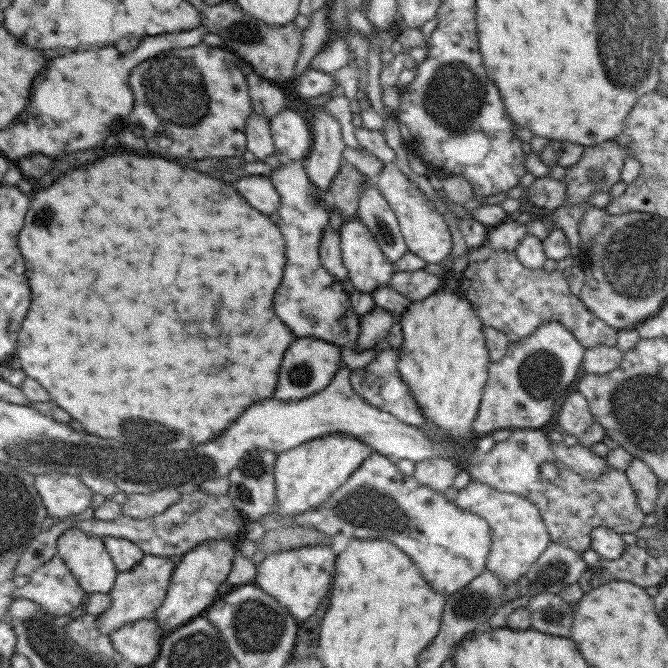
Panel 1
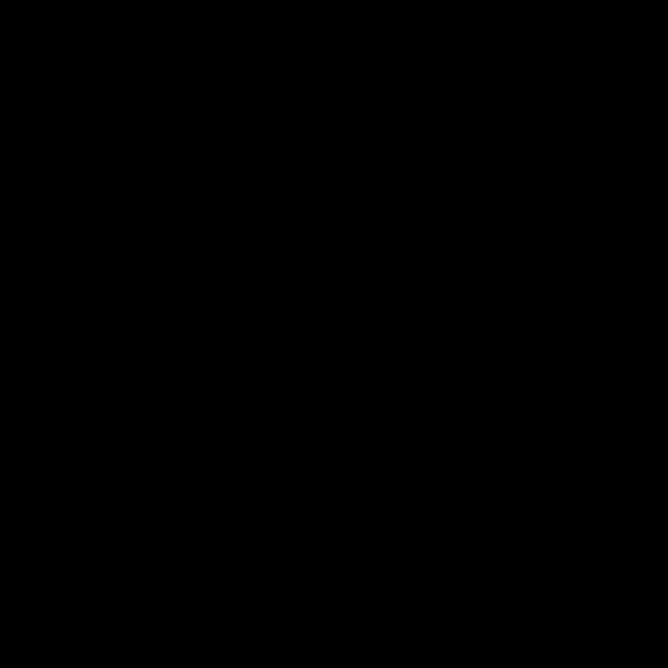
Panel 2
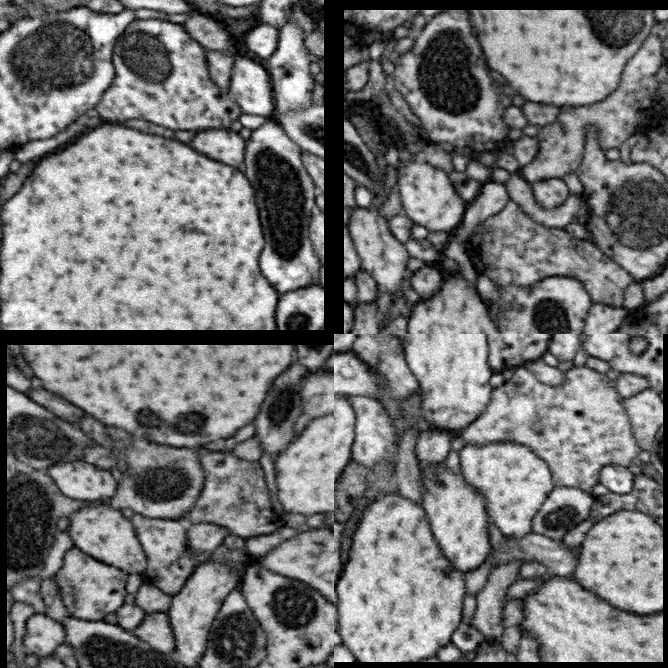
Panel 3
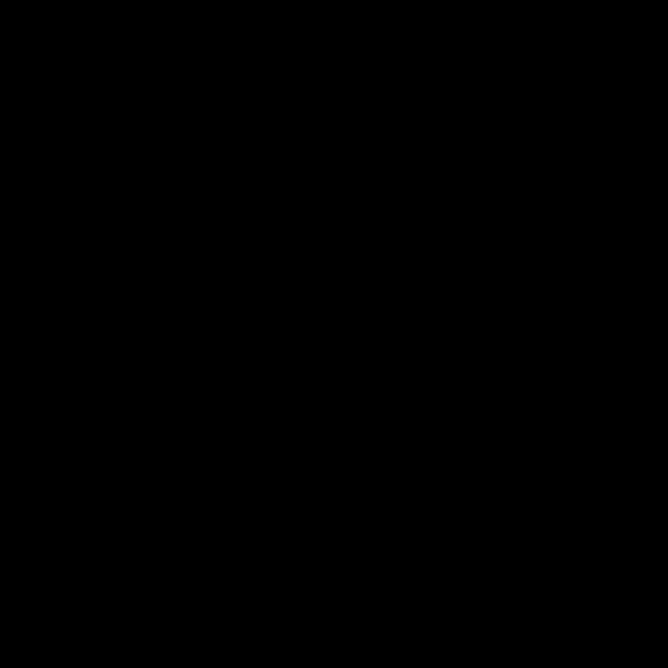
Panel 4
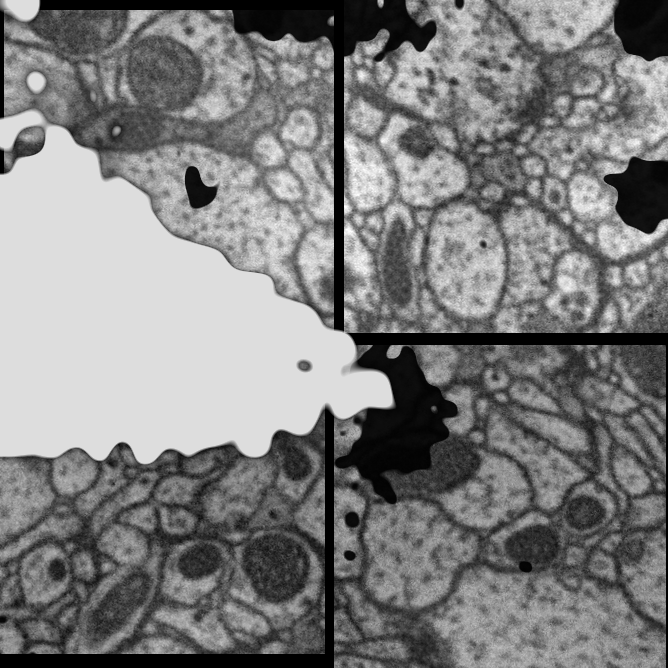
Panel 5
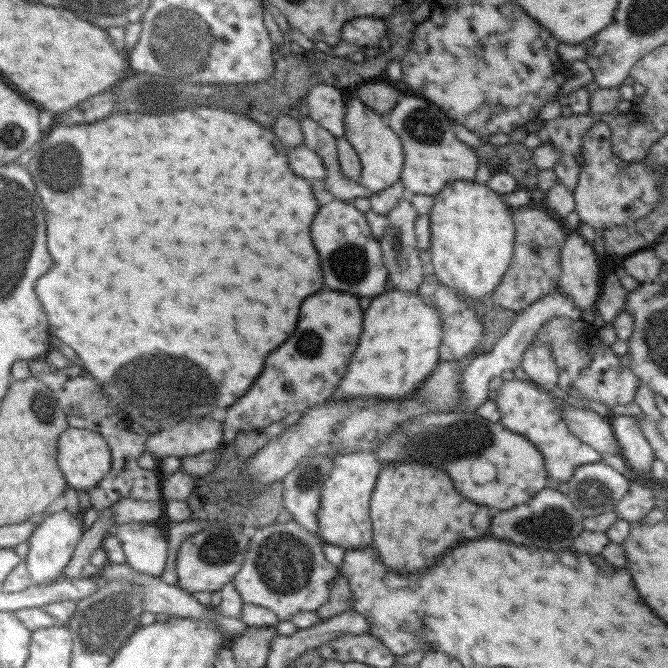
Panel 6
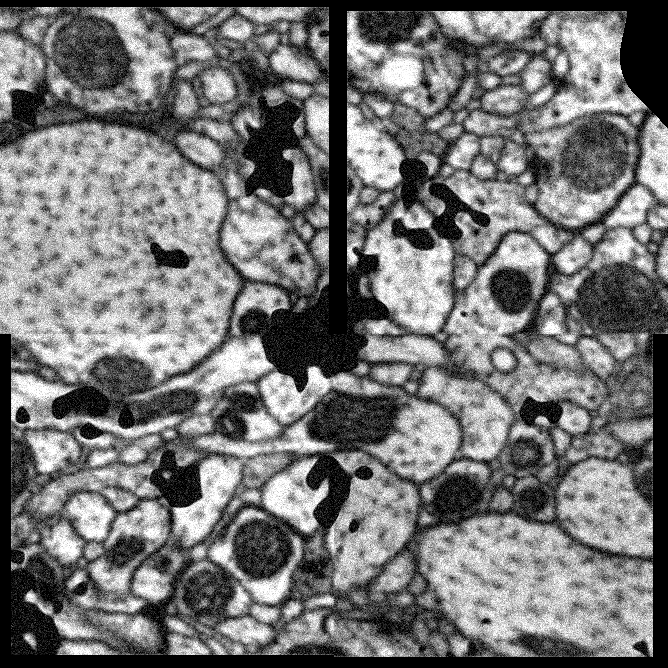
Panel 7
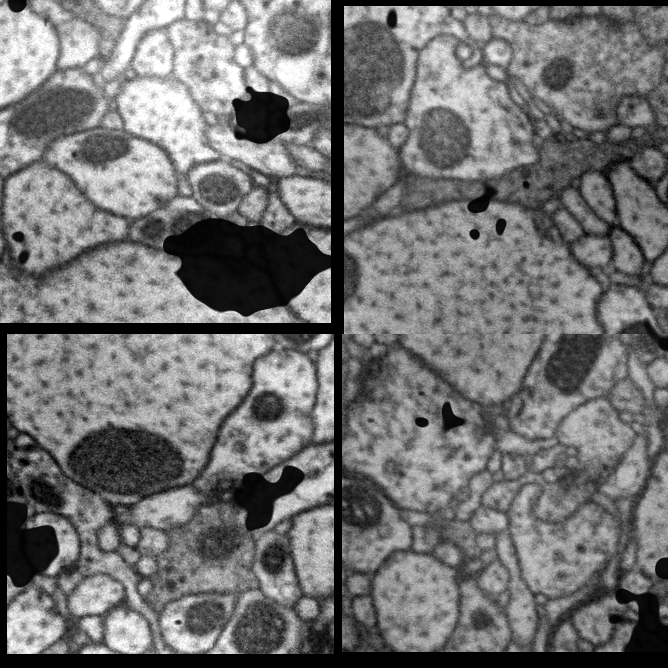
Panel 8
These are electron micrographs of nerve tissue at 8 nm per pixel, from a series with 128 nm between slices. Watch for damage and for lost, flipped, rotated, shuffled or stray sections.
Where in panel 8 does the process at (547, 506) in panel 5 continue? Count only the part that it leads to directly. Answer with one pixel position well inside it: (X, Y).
(159, 110)

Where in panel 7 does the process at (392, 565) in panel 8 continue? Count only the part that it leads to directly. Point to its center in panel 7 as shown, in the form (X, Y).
(409, 258)

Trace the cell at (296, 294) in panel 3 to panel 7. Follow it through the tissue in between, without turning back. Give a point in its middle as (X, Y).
(262, 308)

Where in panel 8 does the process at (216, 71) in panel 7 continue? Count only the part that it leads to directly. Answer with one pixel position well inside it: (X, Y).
(595, 189)

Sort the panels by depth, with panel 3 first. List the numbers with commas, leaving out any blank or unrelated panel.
3, 1, 7, 5, 6, 8

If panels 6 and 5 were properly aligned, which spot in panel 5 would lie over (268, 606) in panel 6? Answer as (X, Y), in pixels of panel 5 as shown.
(262, 610)

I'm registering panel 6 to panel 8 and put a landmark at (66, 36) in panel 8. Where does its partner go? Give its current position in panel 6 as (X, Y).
(458, 320)

